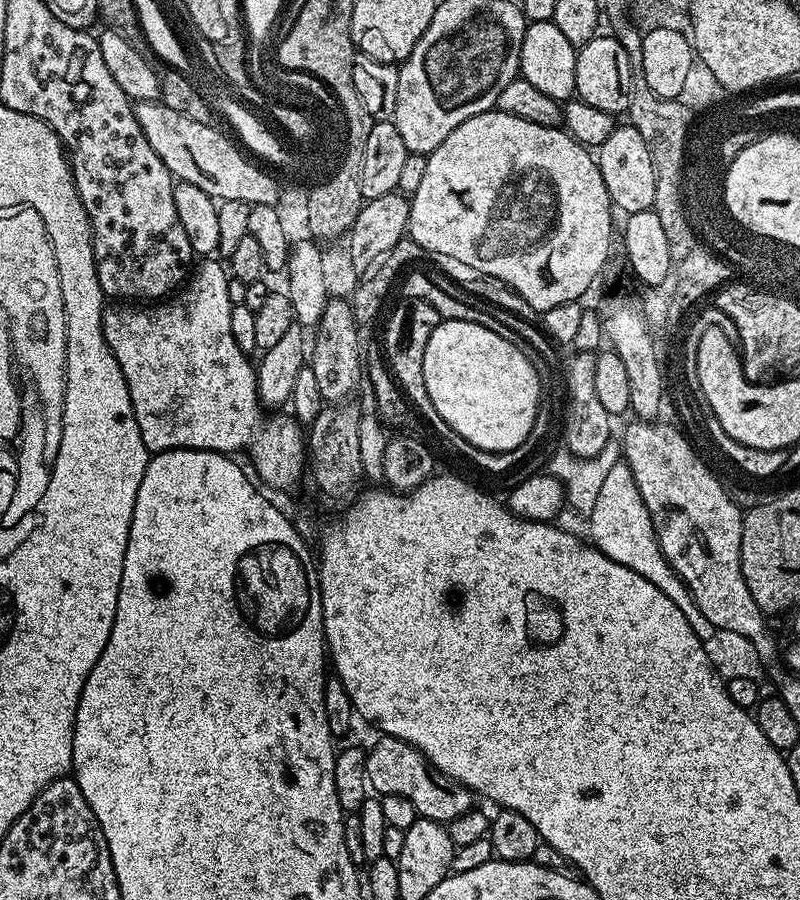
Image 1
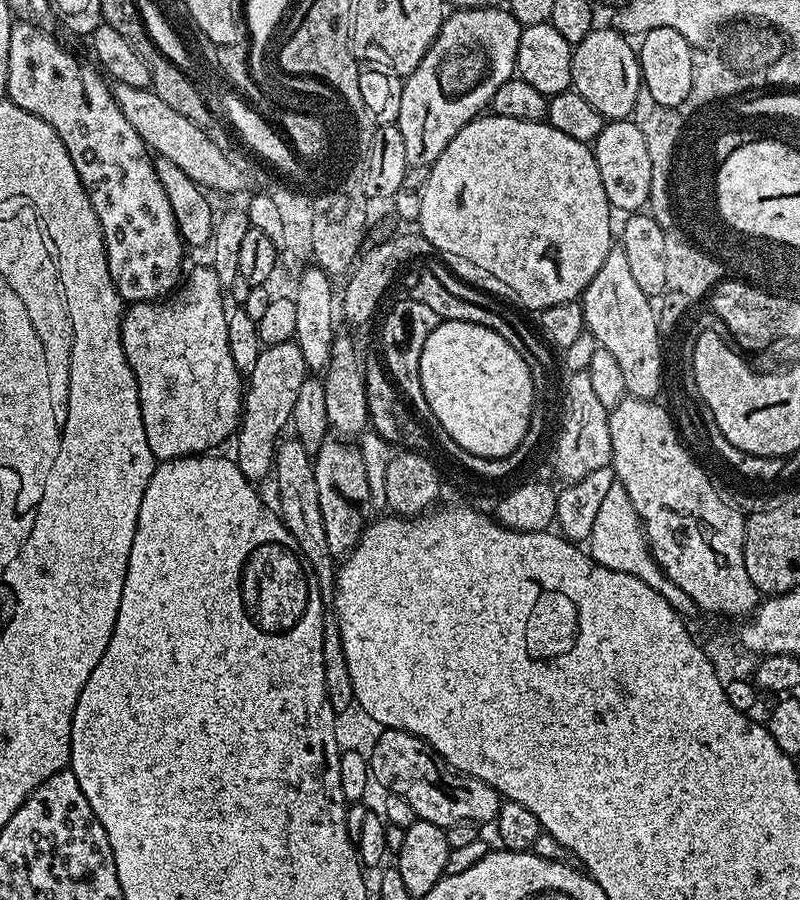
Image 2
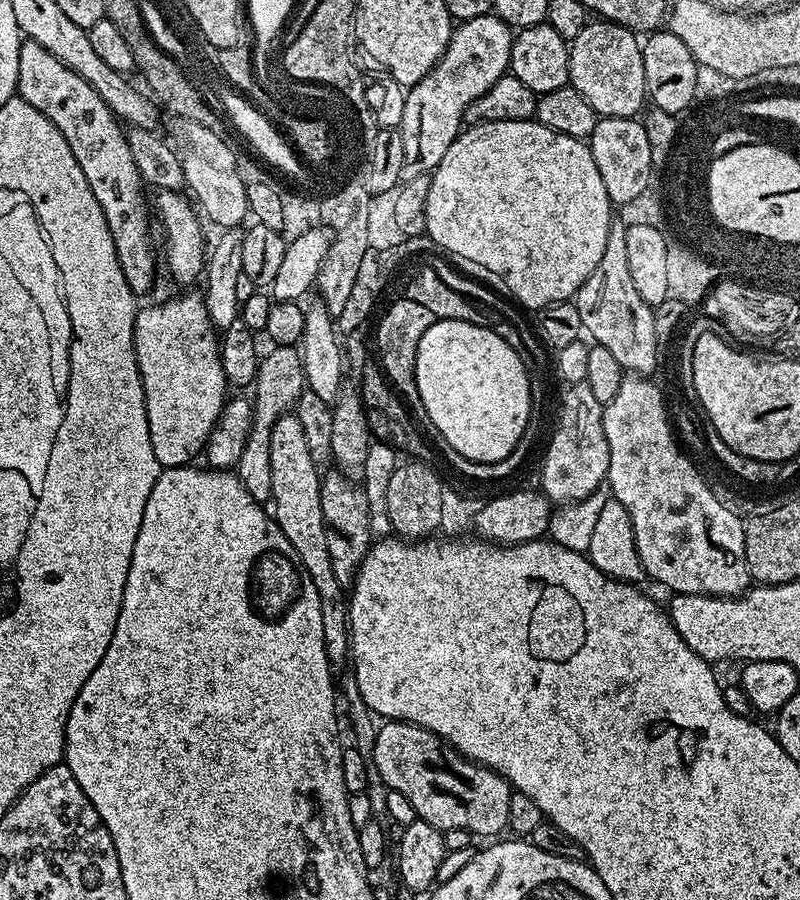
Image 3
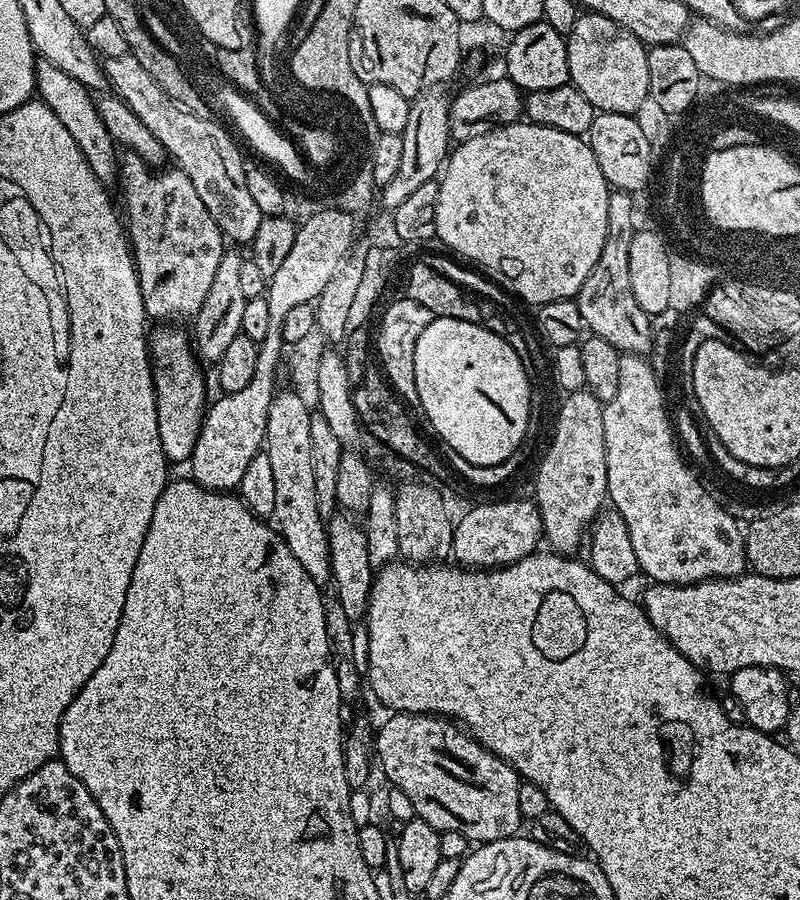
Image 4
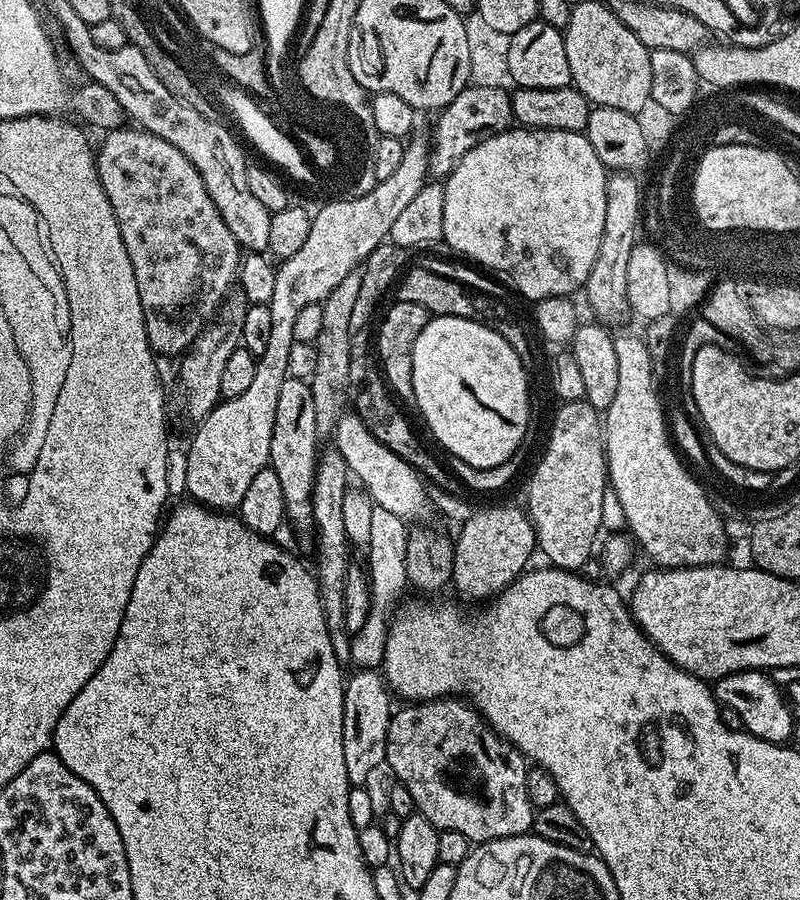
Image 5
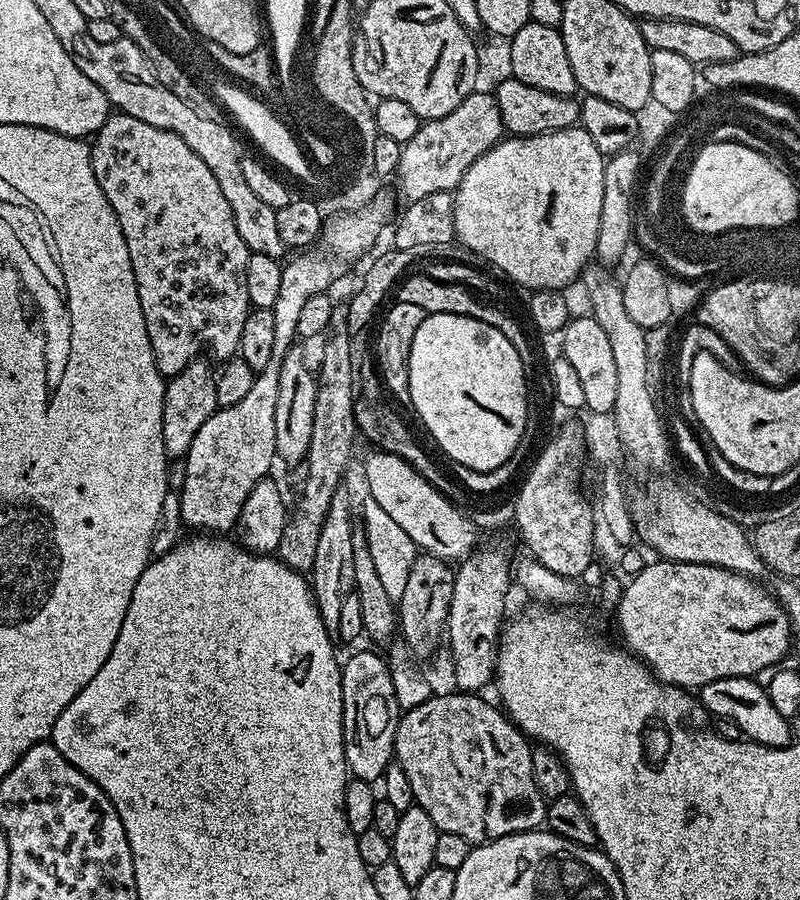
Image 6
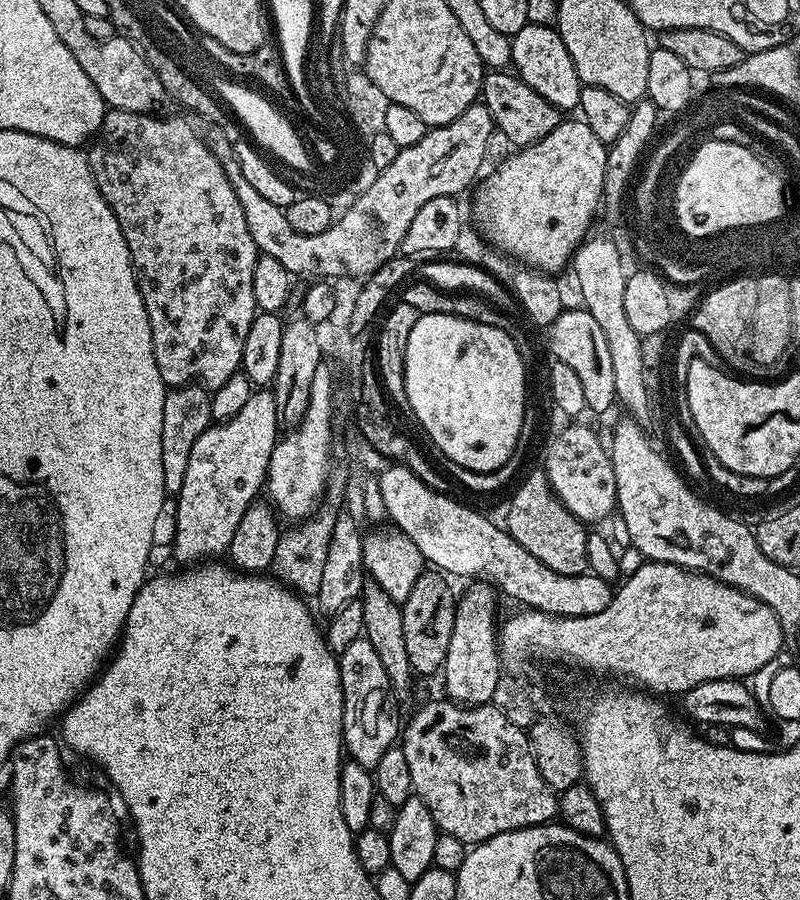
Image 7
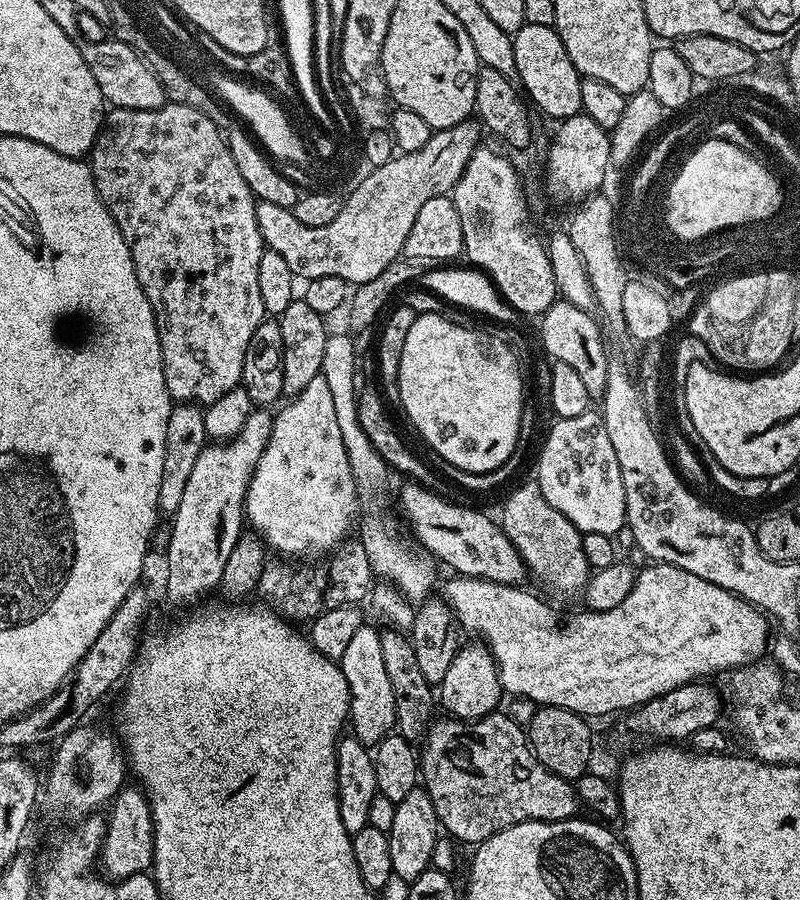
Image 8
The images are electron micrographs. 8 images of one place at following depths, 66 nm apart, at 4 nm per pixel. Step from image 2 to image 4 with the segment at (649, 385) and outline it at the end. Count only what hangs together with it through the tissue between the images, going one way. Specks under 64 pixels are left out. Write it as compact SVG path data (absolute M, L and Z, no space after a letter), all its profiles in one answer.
M608 193L606 206L606 242L602 242L602 254L598 254L598 262L594 262L594 270L586 278L586 282L576 293L574 299L578 310L582 310L584 327L591 335L606 338L610 346L614 346L622 354L644 356L652 350L652 317L638 306L634 298L634 290L630 286L630 238L638 231L636 220L636 204L633 193Z

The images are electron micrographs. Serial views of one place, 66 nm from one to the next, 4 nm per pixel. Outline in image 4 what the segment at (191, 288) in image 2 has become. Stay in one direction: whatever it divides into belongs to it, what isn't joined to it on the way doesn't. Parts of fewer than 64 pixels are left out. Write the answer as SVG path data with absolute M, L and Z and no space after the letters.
M164 326L161 332L151 333L150 359L152 361L152 387L156 393L158 410L158 438L169 462L187 461L192 455L200 427L204 421L204 372L193 341L180 326Z

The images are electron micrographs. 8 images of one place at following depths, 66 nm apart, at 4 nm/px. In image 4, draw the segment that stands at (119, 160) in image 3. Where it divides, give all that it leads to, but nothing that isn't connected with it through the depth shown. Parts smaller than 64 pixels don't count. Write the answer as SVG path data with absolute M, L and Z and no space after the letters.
M43 62L36 65L36 92L42 103L58 114L58 122L70 130L70 136L78 142L78 150L82 150L97 178L105 182L115 181L118 176L118 148L98 114L93 93L84 88L82 82L70 78L70 74L62 74L58 66Z

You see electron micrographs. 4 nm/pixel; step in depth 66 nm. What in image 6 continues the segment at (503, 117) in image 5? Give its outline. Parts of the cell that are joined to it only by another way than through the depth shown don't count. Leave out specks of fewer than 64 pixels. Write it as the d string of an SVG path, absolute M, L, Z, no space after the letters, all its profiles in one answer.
M472 92L450 114L442 118L425 120L421 123L418 134L410 138L400 149L400 161L396 167L395 179L400 180L400 192L405 201L426 198L426 194L439 192L455 193L462 182L466 170L486 154L495 144L500 143L505 135L502 113L493 93Z

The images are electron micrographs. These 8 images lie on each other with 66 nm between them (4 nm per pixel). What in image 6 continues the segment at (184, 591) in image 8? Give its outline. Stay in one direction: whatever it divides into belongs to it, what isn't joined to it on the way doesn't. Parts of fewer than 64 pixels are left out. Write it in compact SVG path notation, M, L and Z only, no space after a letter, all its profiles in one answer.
M308 250L282 267L282 282L278 285L278 302L274 302L274 354L270 362L254 378L254 386L234 406L217 408L215 414L202 422L188 455L183 457L184 485L180 488L180 516L204 534L228 534L236 527L242 502L250 490L269 475L272 463L277 463L274 442L274 410L278 406L278 378L286 354L297 343L298 317L309 298L331 289L336 280L336 268L328 264L316 250Z

